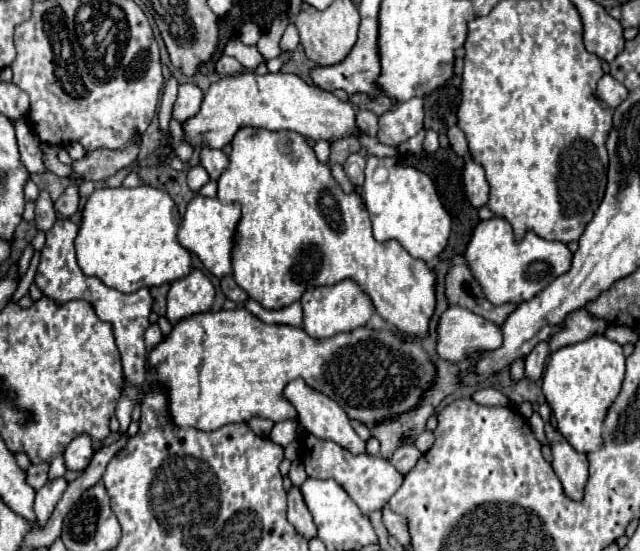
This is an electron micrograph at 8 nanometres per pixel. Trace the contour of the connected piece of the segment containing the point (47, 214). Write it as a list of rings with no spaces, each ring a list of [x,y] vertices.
[[[40,191],[40,197],[36,201],[36,227],[42,233],[48,233],[48,229],[52,229],[52,225],[56,223],[56,211],[54,211],[54,203],[50,201],[50,195]]]

